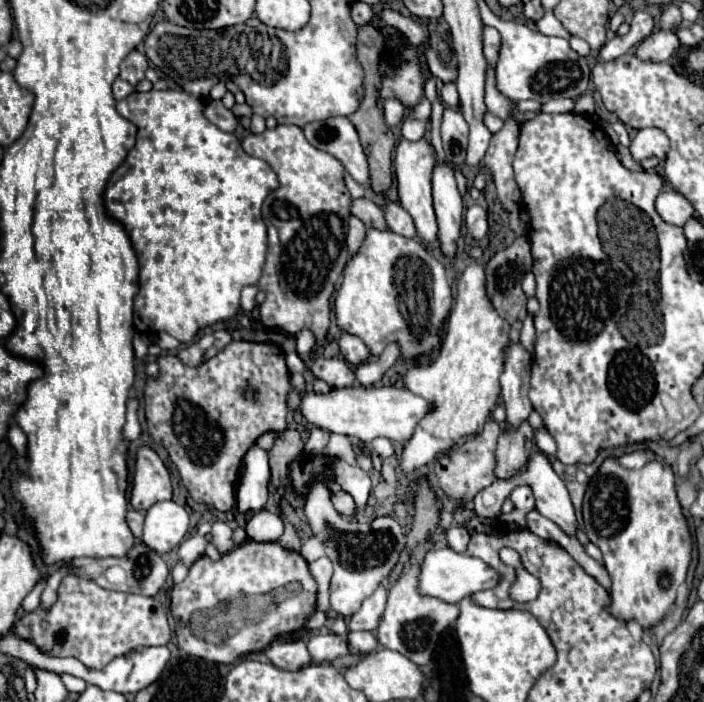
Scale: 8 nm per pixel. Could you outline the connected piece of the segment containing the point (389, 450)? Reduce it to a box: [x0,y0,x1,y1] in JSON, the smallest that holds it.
[372,438,394,458]

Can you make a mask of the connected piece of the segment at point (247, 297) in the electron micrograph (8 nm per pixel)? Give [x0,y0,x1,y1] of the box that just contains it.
[242,284,258,312]

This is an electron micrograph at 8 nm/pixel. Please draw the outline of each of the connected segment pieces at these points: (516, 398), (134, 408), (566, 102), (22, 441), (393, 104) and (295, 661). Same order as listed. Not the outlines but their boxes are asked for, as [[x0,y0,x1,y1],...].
[[500,342,534,426],[124,396,140,440],[542,98,574,114],[6,424,26,454],[384,100,404,126],[262,640,312,670]]

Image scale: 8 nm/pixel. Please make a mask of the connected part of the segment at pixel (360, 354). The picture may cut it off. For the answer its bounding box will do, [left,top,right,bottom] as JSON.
[338,332,370,366]

